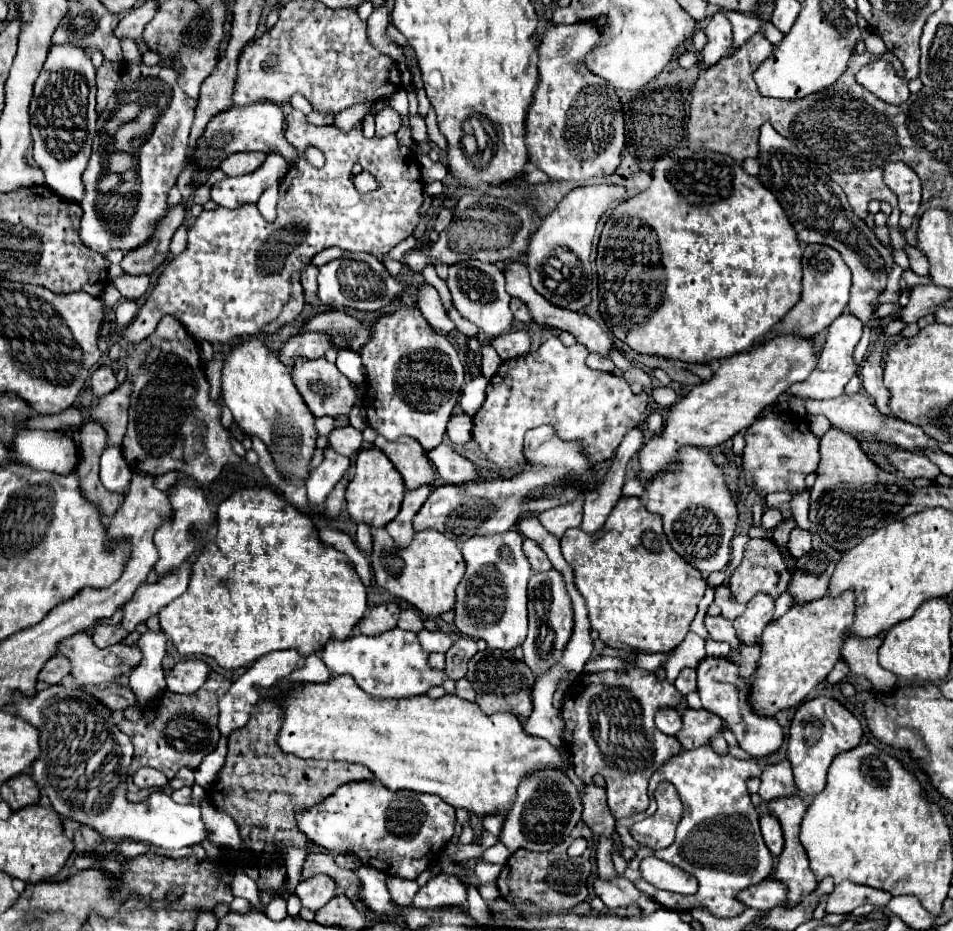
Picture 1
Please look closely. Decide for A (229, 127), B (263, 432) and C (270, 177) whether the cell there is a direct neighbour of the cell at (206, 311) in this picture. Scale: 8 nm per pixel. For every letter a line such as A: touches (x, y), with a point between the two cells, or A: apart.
A: touches (286, 139)
B: touches (245, 338)
C: touches (236, 207)

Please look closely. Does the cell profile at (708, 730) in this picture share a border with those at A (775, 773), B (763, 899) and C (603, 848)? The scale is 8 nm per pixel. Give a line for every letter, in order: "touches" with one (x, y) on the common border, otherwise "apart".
A: apart
B: apart
C: apart

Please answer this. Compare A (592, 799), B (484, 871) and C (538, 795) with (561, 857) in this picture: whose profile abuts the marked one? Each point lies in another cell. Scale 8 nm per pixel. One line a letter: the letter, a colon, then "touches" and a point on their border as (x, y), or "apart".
A: touches (589, 829)
B: touches (499, 874)
C: touches (550, 849)

